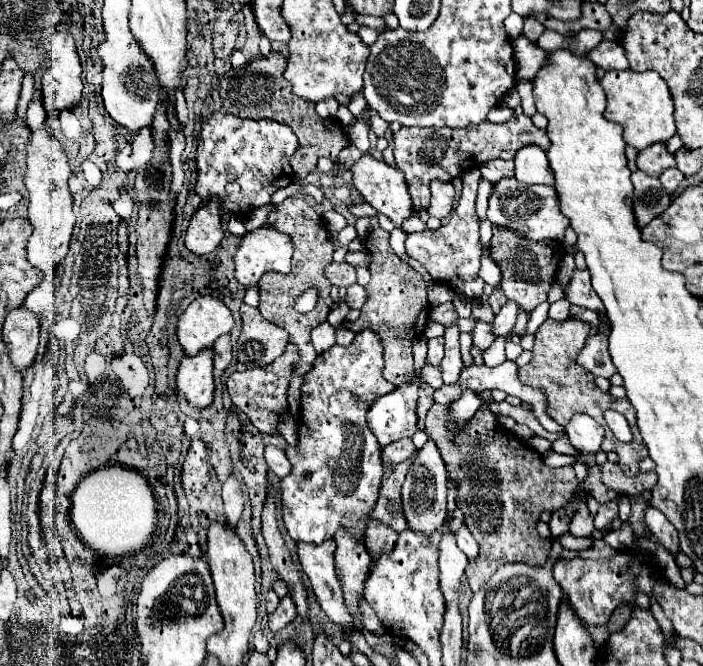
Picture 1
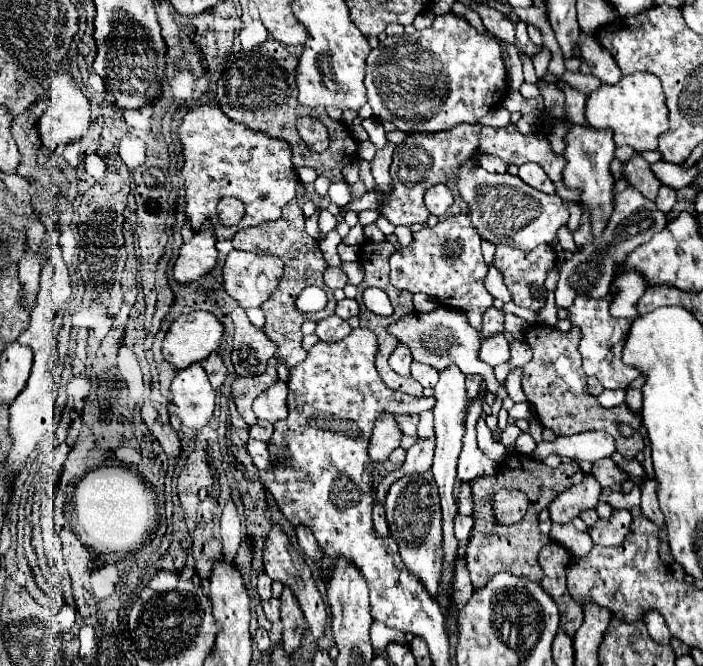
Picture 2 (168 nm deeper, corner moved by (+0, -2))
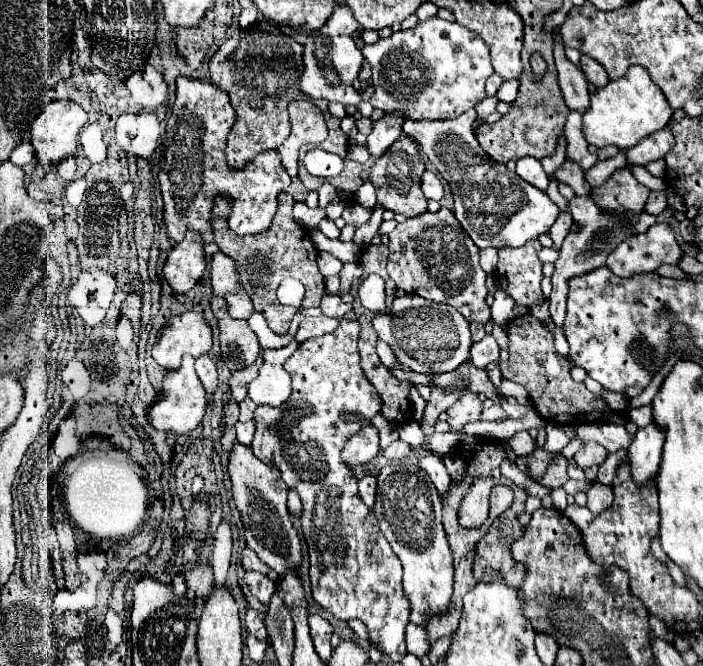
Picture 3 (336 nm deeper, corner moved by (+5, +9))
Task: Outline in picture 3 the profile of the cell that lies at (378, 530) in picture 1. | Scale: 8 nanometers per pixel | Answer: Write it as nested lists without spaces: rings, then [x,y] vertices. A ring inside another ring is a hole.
[[[364,476],[358,482],[358,492],[360,492],[360,498],[364,500],[364,504],[368,508],[372,508],[374,500],[376,500],[376,478],[374,476]]]

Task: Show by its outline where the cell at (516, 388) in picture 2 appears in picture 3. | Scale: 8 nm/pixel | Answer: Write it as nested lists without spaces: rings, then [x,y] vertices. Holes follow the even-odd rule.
[[[506,378],[502,380],[502,386],[498,388],[498,394],[504,394],[504,396],[508,396],[508,398],[516,398],[516,402],[530,406],[530,396],[528,396],[528,392],[526,392],[522,386],[518,386],[518,384],[514,384],[514,382],[506,380]]]

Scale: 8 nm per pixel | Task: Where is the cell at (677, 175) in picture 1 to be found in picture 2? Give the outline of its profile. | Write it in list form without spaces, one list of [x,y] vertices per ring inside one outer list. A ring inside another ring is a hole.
[[[663,185],[663,187],[659,189],[659,195],[657,195],[655,205],[657,205],[657,209],[659,209],[659,211],[669,213],[669,211],[673,209],[673,205],[675,205],[675,189],[671,189],[671,187],[665,187],[665,185]]]

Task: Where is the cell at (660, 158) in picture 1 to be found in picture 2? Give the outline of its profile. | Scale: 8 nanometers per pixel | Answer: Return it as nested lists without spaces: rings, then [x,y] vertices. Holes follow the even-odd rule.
[[[635,153],[631,161],[627,161],[625,175],[627,175],[629,187],[635,187],[649,201],[657,199],[657,191],[659,191],[661,183],[651,173],[651,165],[639,153]]]

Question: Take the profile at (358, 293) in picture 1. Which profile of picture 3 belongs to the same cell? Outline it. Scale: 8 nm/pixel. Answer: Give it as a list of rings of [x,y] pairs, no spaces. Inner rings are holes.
[[[328,294],[328,296],[324,296],[324,298],[322,298],[320,308],[322,308],[322,312],[324,312],[326,316],[342,318],[346,312],[350,312],[350,310],[352,310],[352,304],[342,302],[342,298],[340,298],[340,296],[330,296],[330,294]]]

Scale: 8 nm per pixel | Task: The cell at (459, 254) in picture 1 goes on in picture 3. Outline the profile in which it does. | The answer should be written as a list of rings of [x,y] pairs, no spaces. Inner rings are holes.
[[[440,208],[434,214],[424,212],[398,224],[390,232],[388,250],[388,274],[400,290],[434,302],[446,302],[468,322],[486,324],[486,272],[478,262],[478,246],[462,232],[452,210]]]

